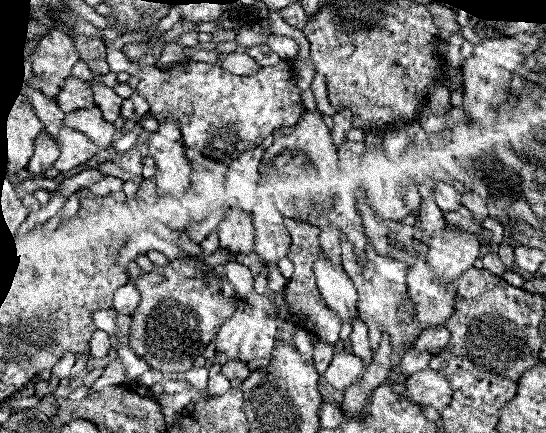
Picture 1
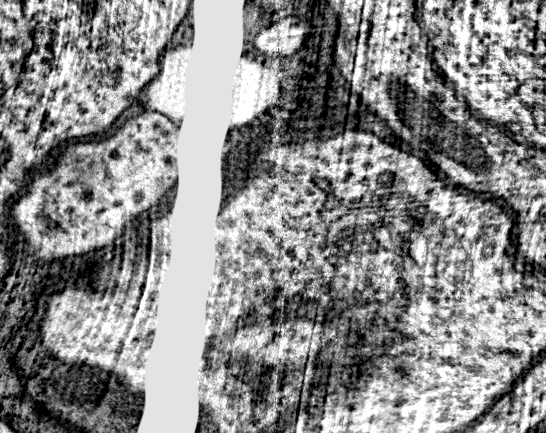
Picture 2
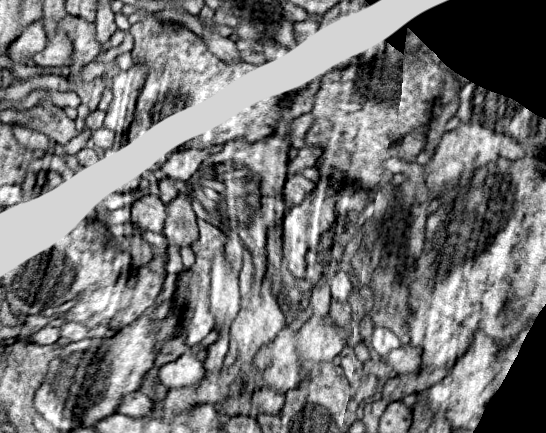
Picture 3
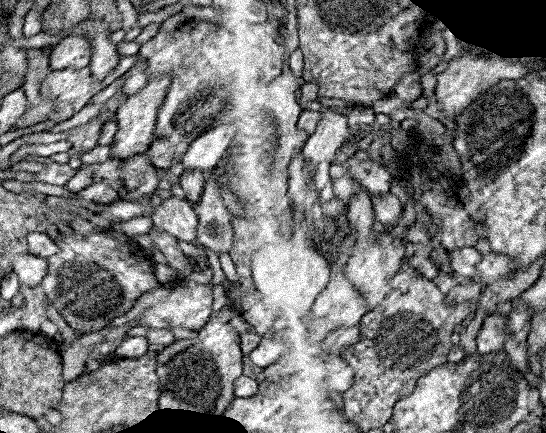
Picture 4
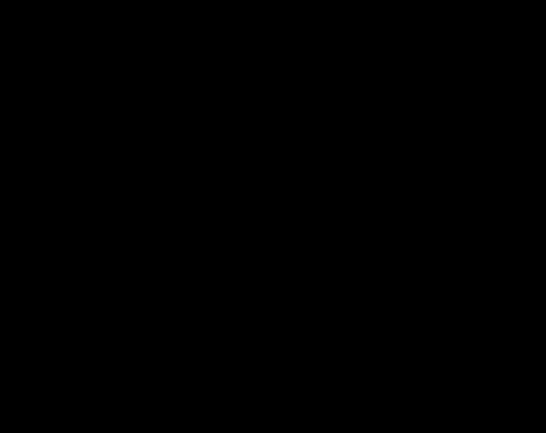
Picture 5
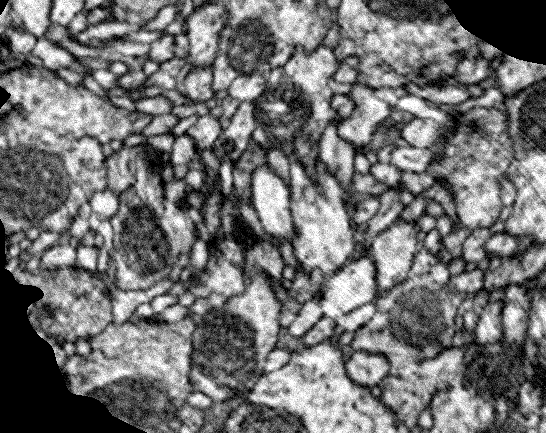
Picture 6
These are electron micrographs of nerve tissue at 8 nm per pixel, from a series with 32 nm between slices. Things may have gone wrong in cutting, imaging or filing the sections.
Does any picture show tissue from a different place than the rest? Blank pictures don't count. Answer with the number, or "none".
2

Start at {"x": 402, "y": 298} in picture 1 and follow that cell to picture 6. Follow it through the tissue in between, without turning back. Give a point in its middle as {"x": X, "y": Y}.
{"x": 325, "y": 242}

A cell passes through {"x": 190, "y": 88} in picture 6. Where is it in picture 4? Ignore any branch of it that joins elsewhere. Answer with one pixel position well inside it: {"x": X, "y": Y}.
{"x": 140, "y": 178}

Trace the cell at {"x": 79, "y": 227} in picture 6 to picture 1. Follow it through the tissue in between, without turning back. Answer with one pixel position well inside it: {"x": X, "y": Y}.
{"x": 100, "y": 343}

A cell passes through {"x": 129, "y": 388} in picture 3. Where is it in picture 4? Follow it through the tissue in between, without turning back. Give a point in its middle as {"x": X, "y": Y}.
{"x": 202, "y": 368}

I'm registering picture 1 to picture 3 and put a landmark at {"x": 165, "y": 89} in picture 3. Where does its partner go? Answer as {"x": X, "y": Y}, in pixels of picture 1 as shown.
{"x": 206, "y": 126}

